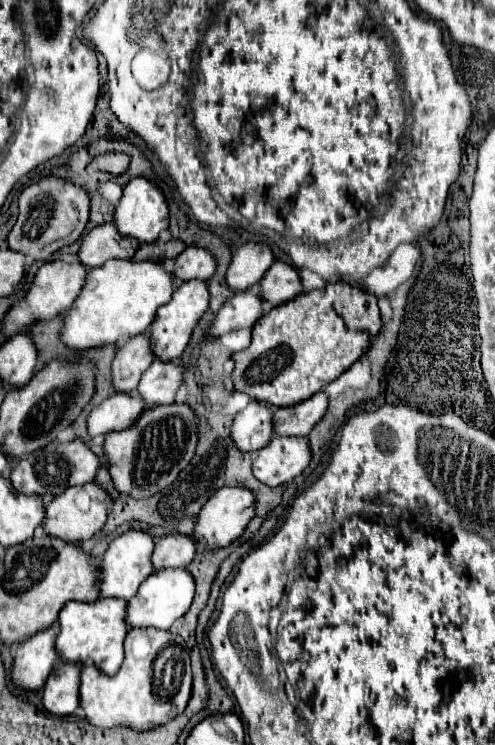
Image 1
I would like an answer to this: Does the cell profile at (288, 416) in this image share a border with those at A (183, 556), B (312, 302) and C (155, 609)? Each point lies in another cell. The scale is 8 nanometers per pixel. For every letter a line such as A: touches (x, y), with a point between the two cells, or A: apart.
A: apart
B: touches (298, 402)
C: apart

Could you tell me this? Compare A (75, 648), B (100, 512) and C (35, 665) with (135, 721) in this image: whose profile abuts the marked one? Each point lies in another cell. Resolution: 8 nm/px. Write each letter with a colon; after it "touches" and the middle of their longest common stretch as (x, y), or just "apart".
A: touches (120, 665)
B: apart
C: apart

